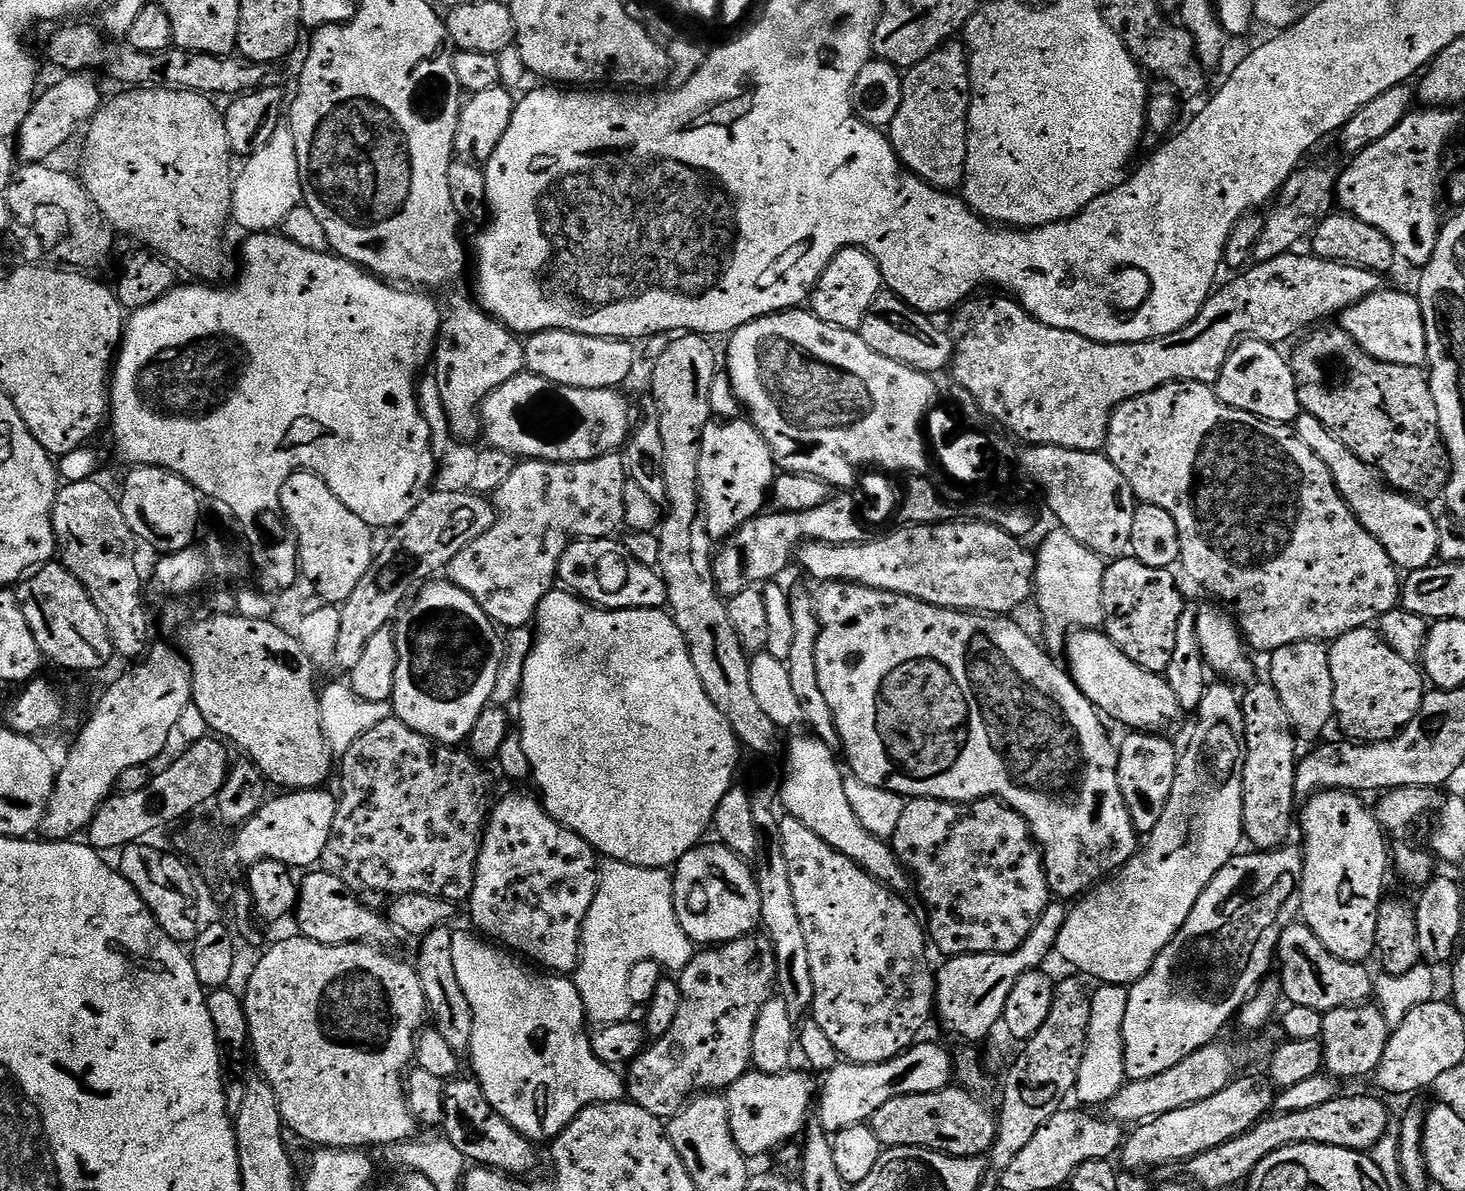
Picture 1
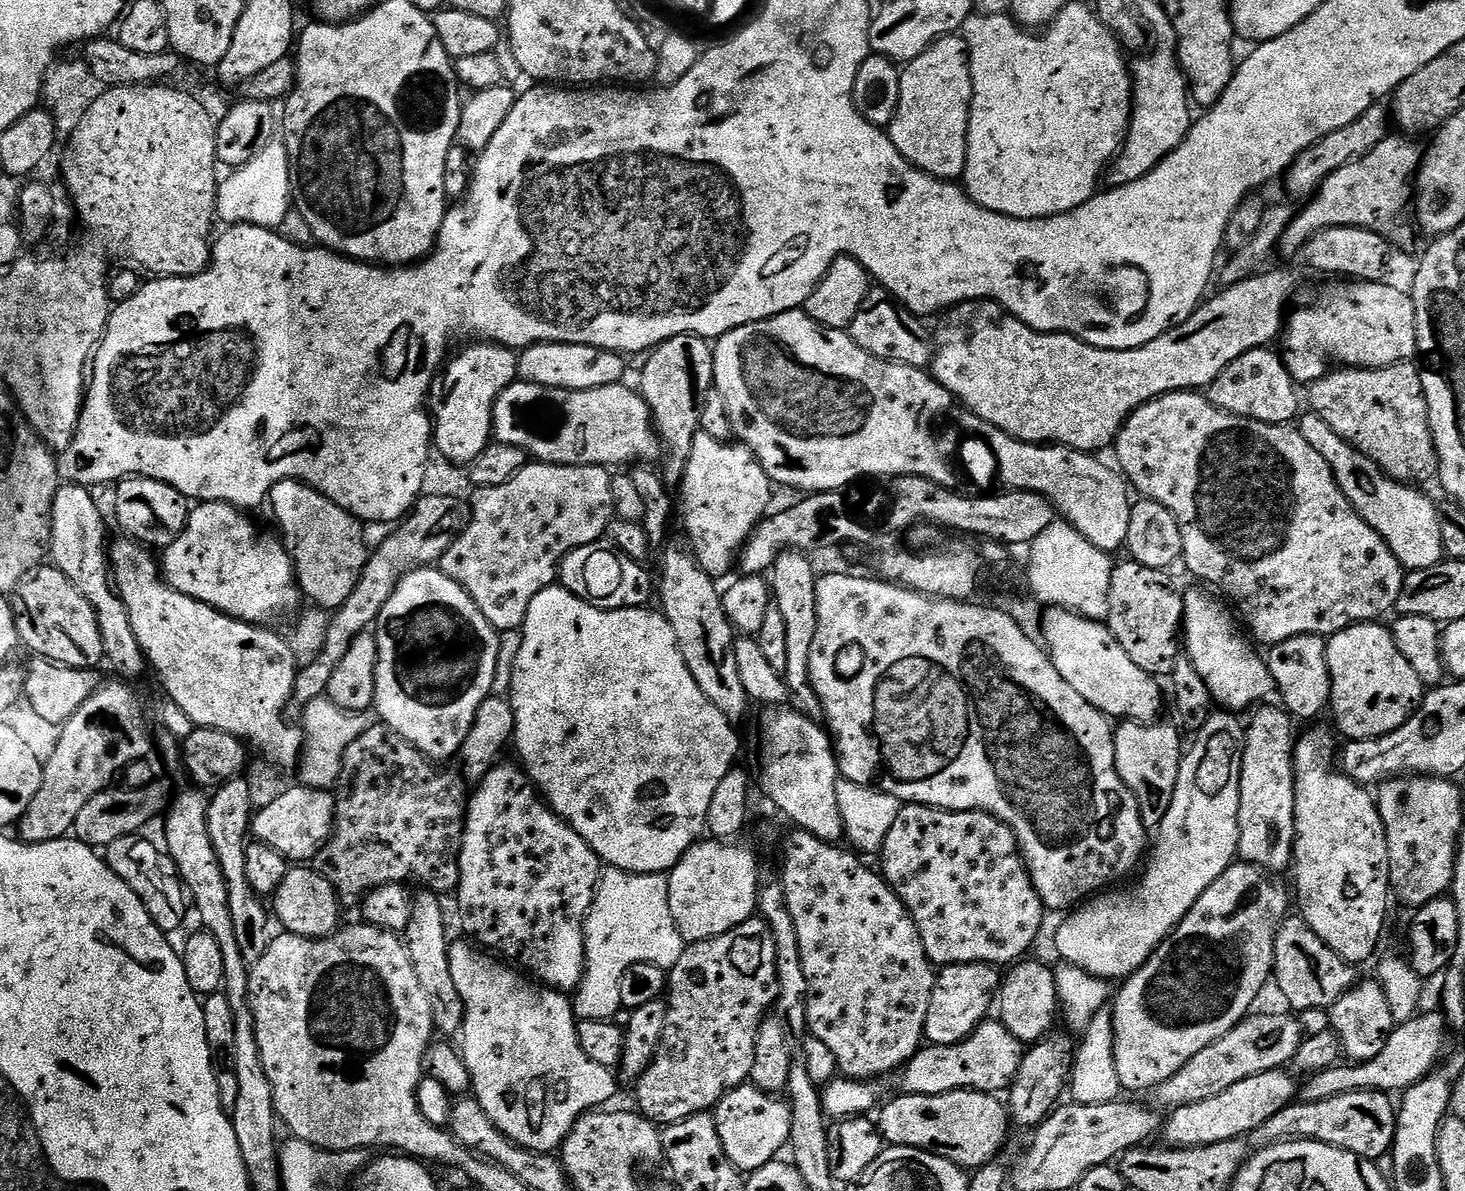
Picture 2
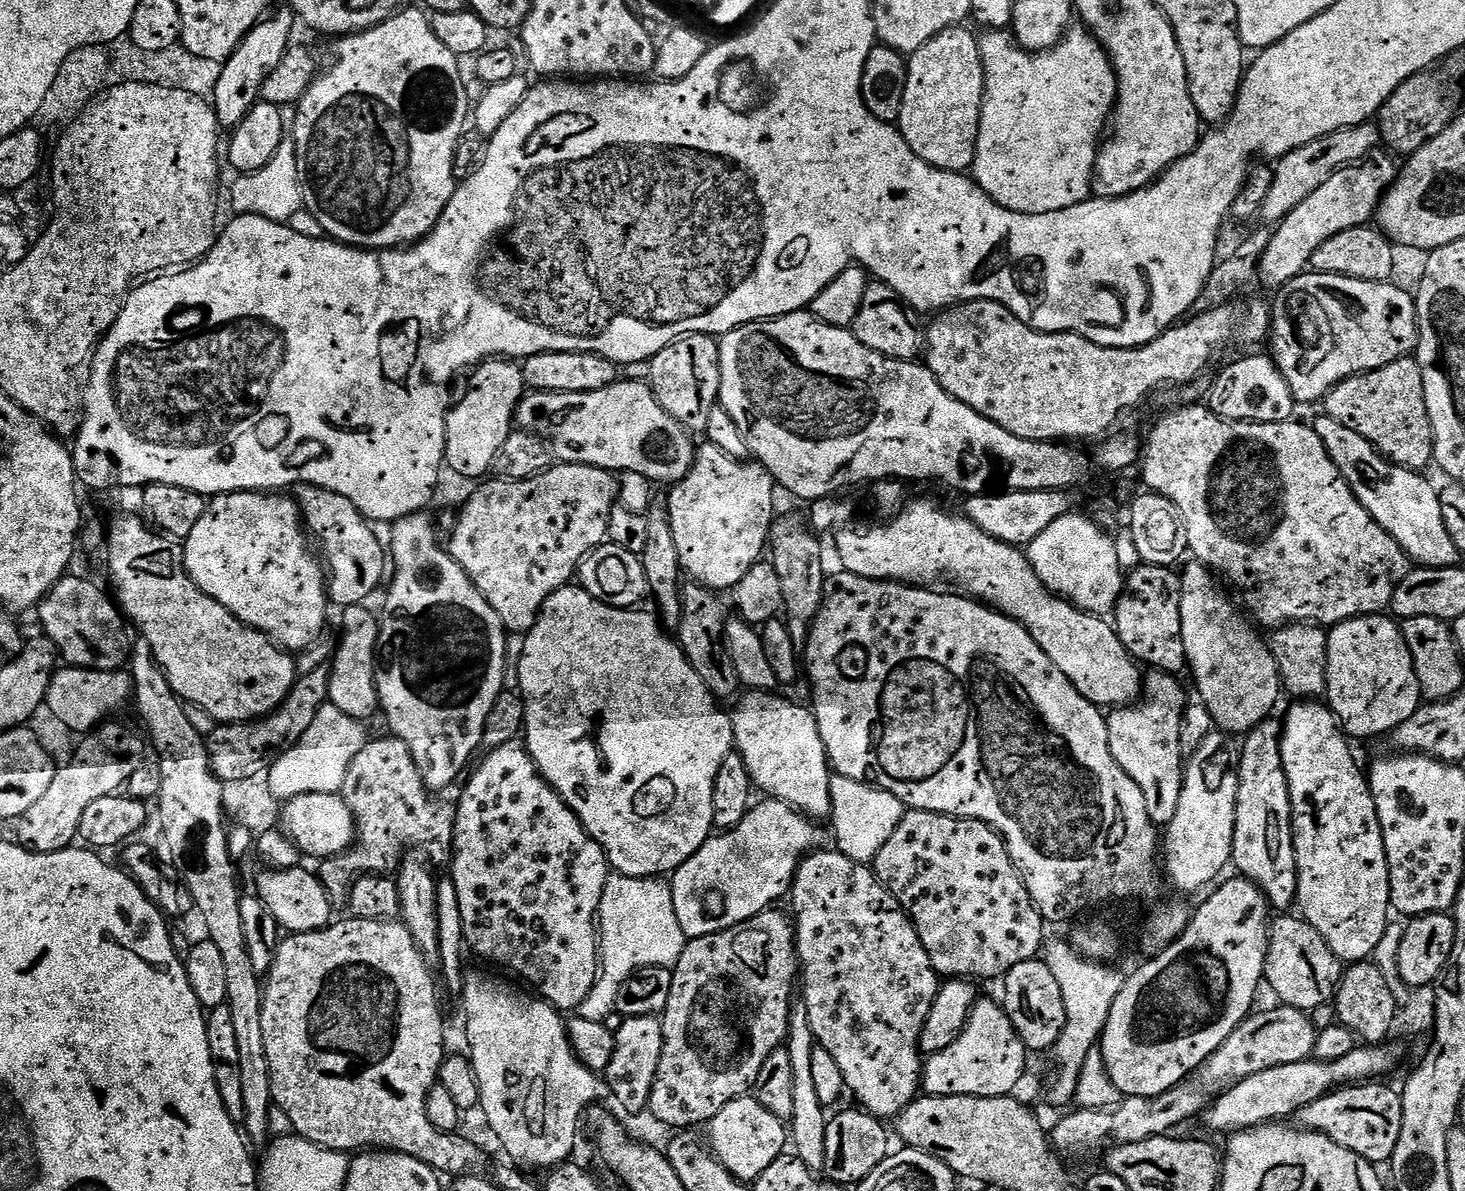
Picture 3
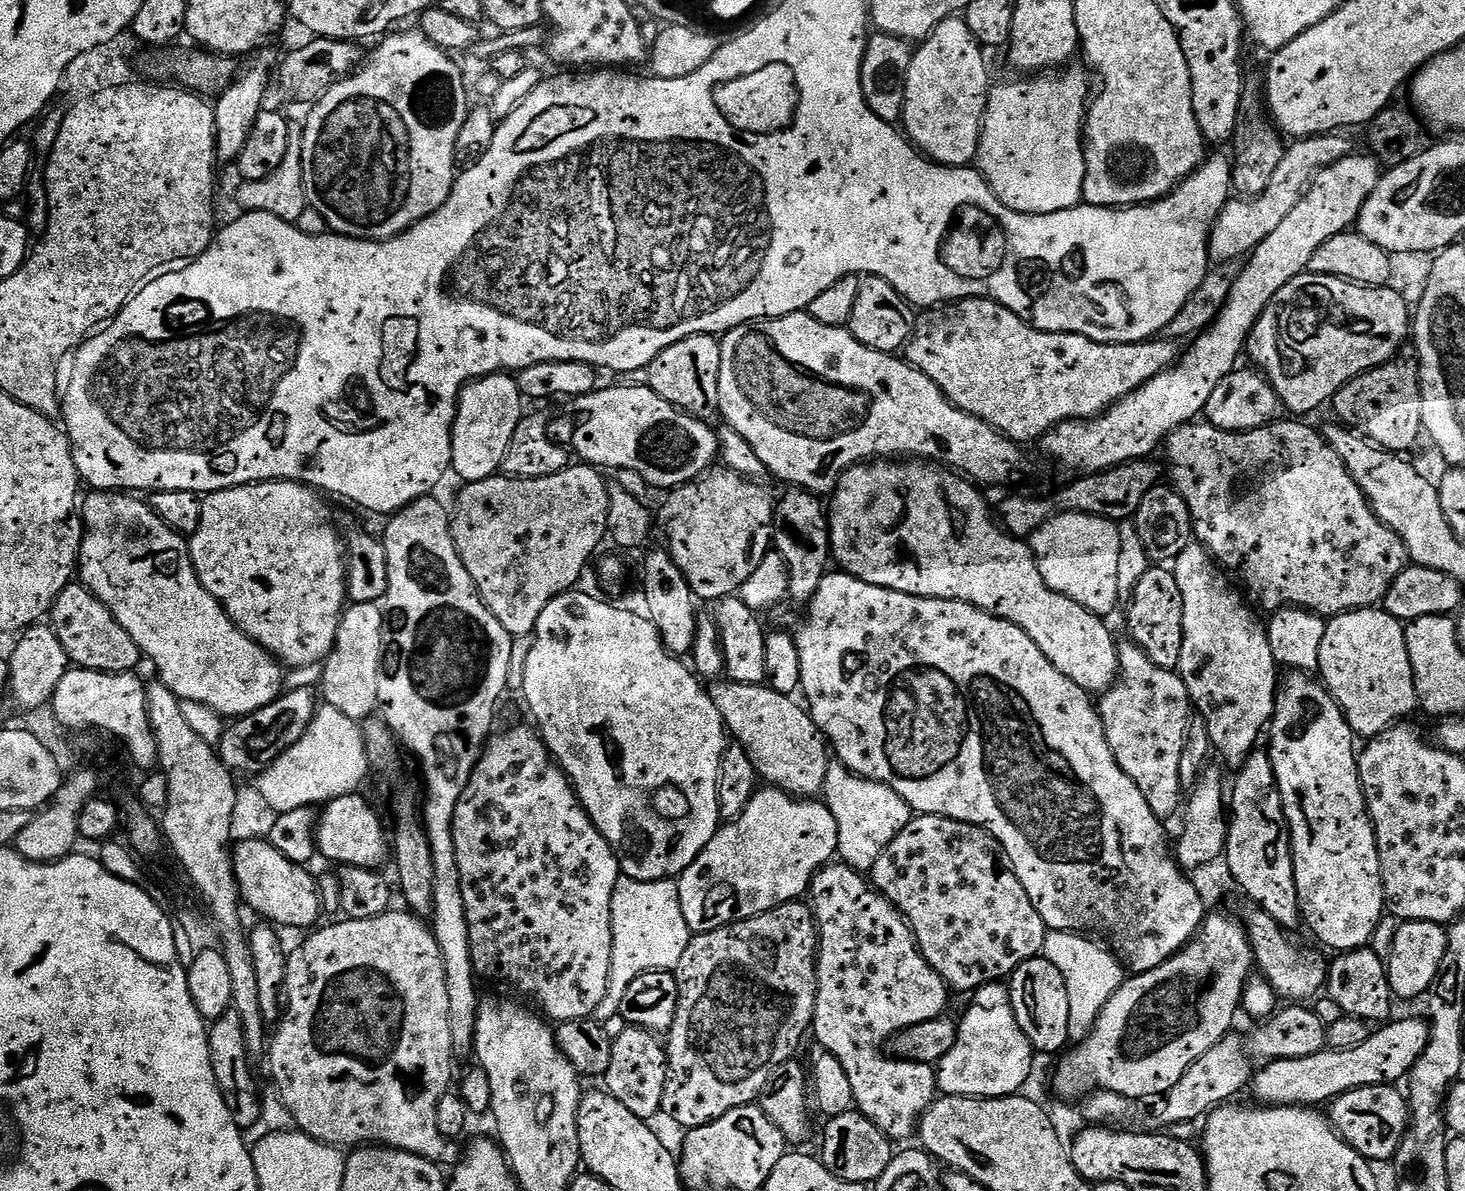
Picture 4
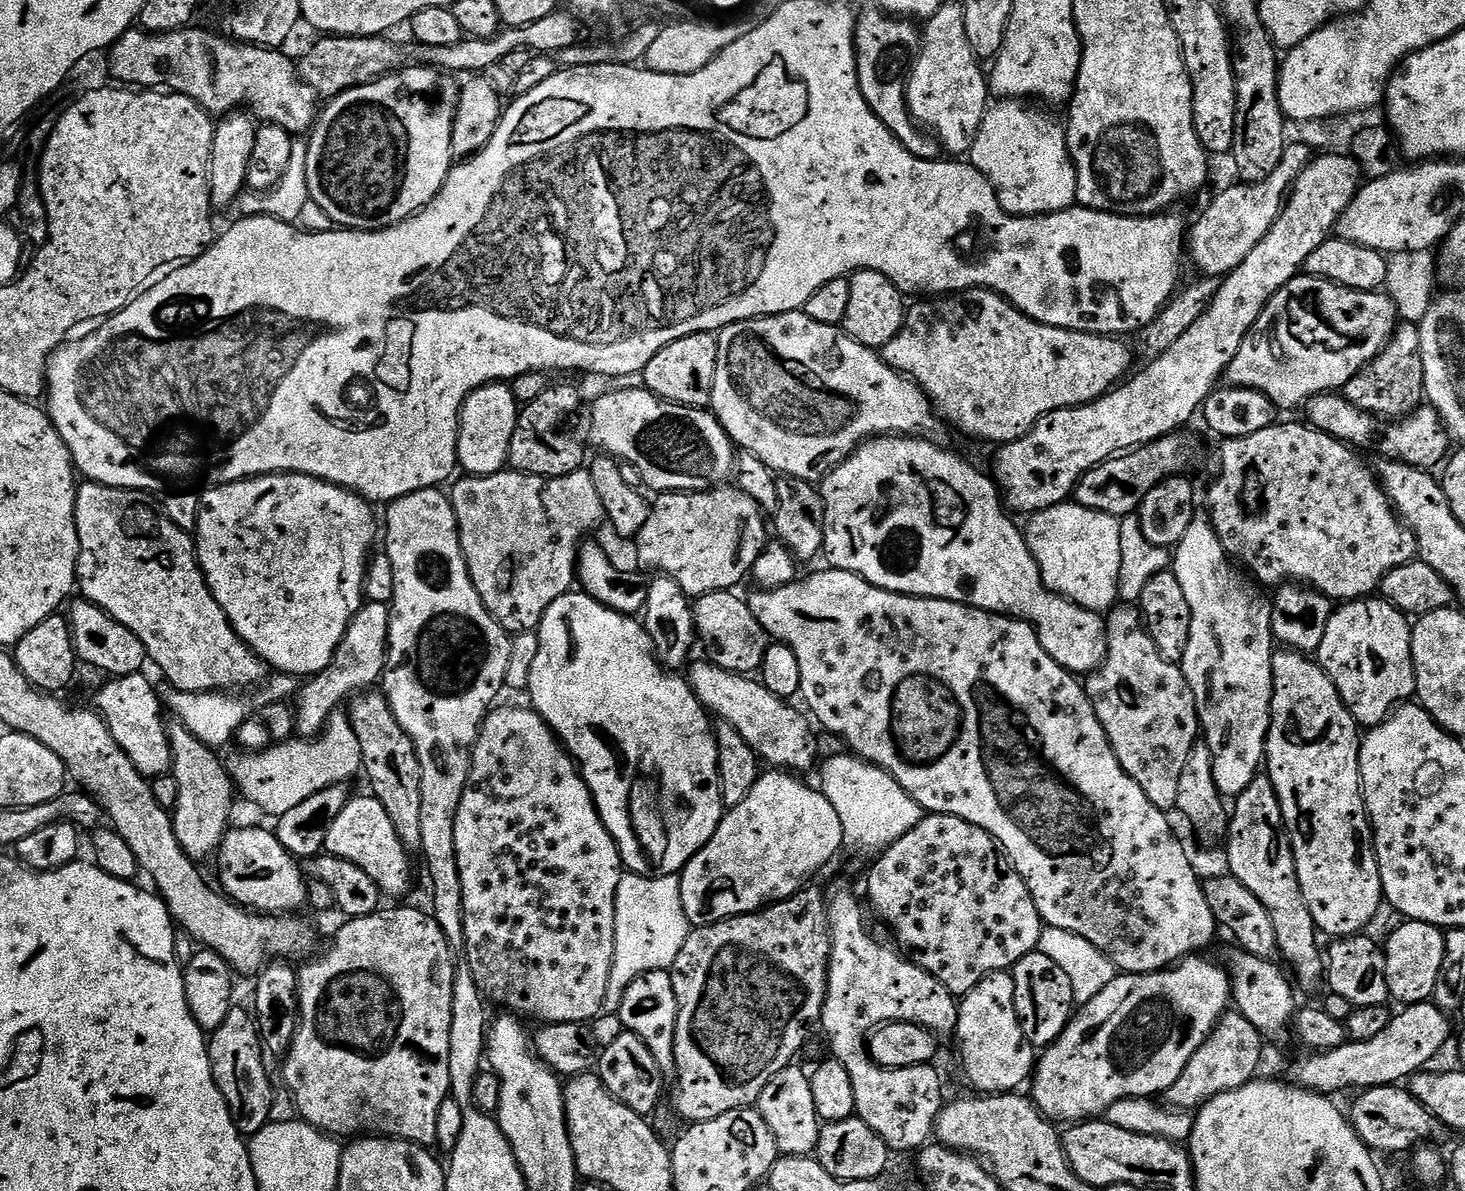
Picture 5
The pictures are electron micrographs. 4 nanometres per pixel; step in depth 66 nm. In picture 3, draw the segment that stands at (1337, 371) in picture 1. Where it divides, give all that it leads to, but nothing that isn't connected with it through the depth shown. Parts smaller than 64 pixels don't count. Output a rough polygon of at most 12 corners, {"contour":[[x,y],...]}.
{"contour":[[1415,358],[1336,384],[1323,411],[1401,468],[1434,460]]}

